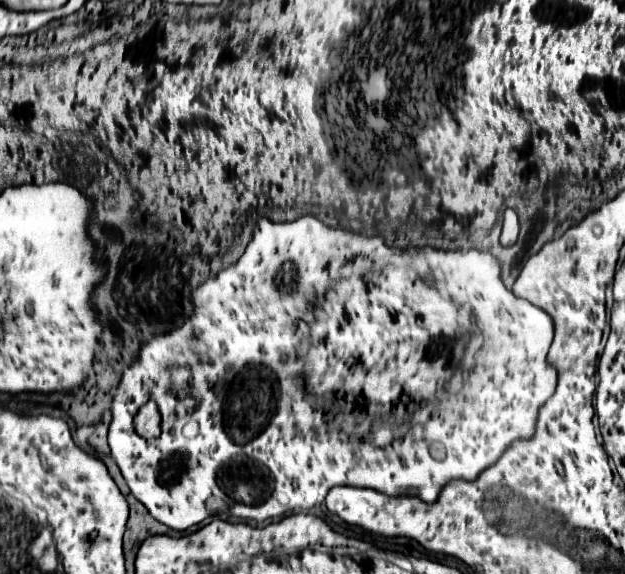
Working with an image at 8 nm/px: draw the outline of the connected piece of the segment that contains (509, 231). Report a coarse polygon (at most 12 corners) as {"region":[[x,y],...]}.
{"region":[[515,210],[503,212],[501,246],[513,246],[519,236]]}

